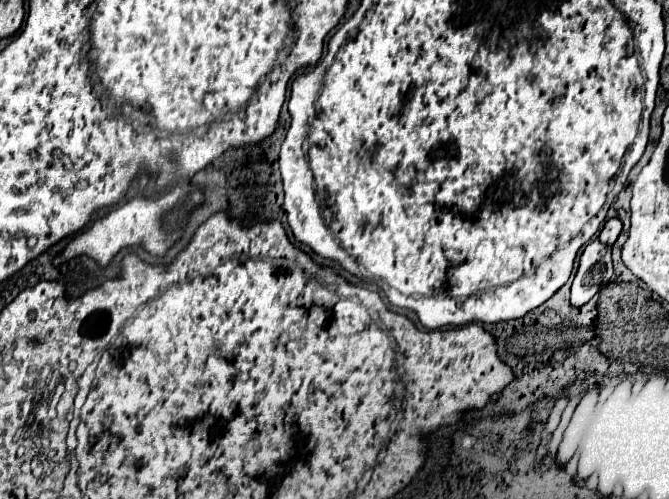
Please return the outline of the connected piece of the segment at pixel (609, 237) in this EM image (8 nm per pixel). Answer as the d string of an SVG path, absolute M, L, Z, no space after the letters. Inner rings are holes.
M609 218L609 220L605 222L605 226L603 226L601 234L599 234L599 240L601 240L603 244L613 246L613 242L617 240L617 236L619 236L621 228L623 228L623 224L621 224L621 220L619 220L619 218Z

